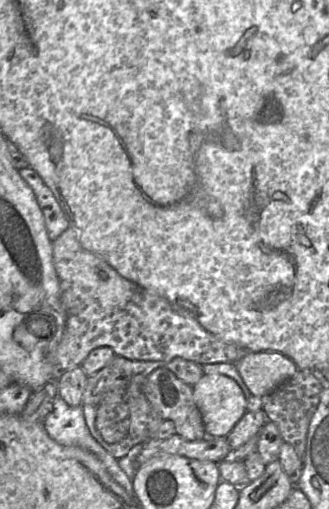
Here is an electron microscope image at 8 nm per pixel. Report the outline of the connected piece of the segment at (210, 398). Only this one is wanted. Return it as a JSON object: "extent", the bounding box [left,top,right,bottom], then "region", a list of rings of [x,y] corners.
{"extent":[193,374,246,437],"region":[[[204,374],[193,386],[204,430],[215,437],[226,437],[246,413],[246,397],[239,385],[221,374]]]}

